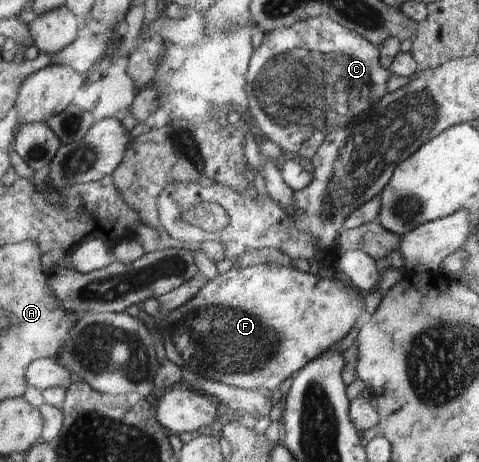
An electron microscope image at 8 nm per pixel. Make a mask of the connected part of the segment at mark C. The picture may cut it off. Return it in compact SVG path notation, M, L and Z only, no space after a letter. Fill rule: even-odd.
M311 16L302 21L295 21L291 26L277 27L264 33L262 44L252 52L248 71L246 72L245 85L248 116L249 119L258 126L259 132L264 140L271 140L279 144L285 156L297 154L297 150L299 150L301 144L309 139L315 130L321 130L325 135L329 132L335 132L335 130L341 130L341 128L349 126L351 120L353 120L357 114L368 112L371 106L375 106L375 104L381 101L383 96L385 96L385 86L387 86L389 76L391 76L391 70L387 69L383 64L379 64L379 50L377 50L377 46L375 46L374 43L370 43L359 33L350 31L347 27L344 27L342 23L338 23L328 16Z

